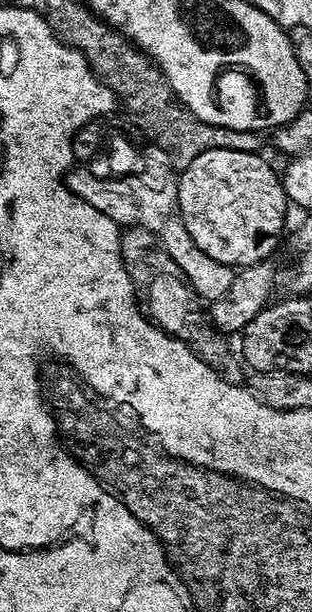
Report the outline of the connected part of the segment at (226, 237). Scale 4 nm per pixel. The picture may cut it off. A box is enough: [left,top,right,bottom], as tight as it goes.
[178,149,288,269]

